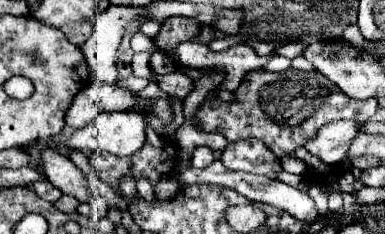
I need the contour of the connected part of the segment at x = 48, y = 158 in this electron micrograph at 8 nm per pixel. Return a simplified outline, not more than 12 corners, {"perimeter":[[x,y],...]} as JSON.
{"perimeter":[[54,149],[42,151],[48,181],[64,195],[90,203],[86,175]]}

